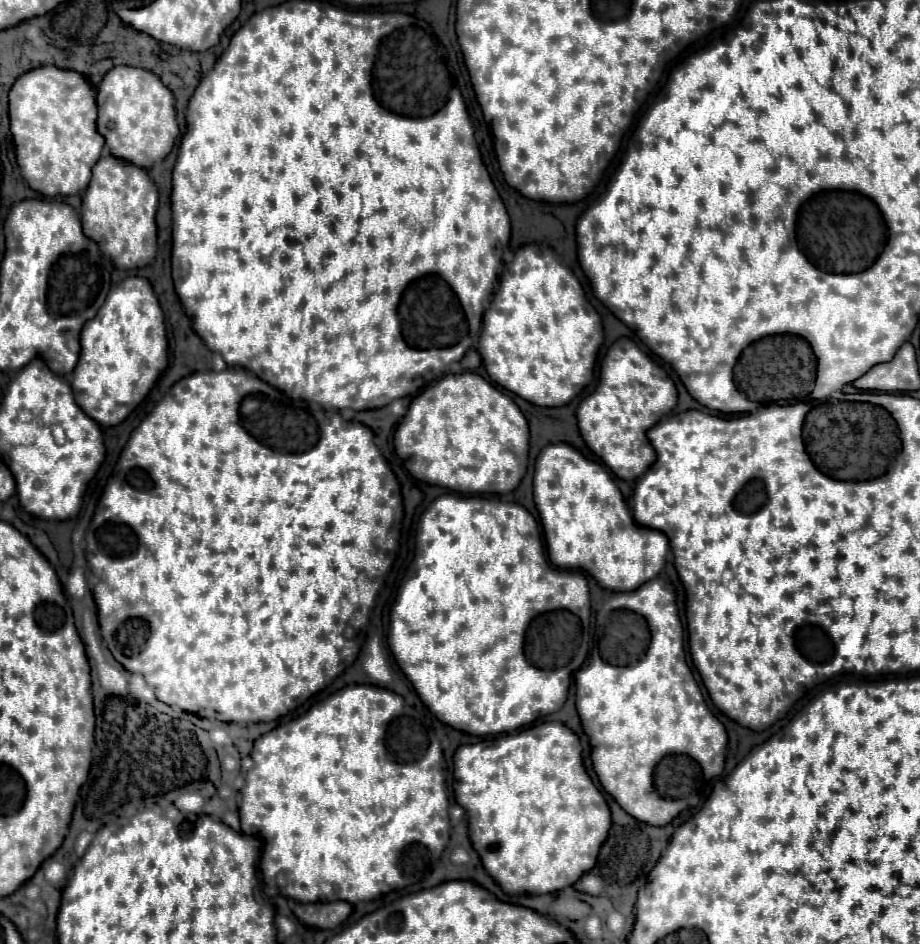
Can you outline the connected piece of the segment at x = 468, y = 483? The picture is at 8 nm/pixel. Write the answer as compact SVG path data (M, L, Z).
M447 374L413 398L408 414L394 432L394 448L396 454L404 458L408 472L422 482L438 484L462 494L512 492L520 484L520 476L526 472L524 464L528 452L528 424L516 402L480 374Z

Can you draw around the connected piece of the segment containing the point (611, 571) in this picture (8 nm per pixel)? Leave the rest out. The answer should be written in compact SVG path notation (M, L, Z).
M548 444L546 448L542 448L534 472L534 502L540 512L548 556L554 566L586 570L598 580L600 586L616 592L634 590L636 586L642 586L644 582L656 578L664 568L666 554L670 550L668 536L660 530L638 526L606 466L584 458L570 444Z

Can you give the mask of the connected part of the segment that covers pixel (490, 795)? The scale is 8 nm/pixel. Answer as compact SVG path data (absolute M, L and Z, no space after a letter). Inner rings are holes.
M542 722L518 732L460 746L454 754L454 792L468 810L470 840L488 874L508 894L548 894L572 886L598 858L612 816L582 762L580 738L562 722Z

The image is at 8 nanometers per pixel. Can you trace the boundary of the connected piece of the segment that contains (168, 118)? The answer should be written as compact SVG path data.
M114 66L98 86L98 132L106 138L106 146L114 156L140 168L150 168L170 154L174 140L180 134L174 94L150 70Z

